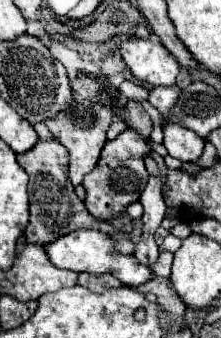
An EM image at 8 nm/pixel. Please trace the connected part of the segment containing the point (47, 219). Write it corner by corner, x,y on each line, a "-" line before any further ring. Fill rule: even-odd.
38,140
36,146
32,146
24,154
18,154
16,160
26,170
26,174
30,176
30,190
28,190
30,192
30,222
26,226
26,240
28,242
48,244
54,238
68,234
72,230
78,230
78,228
96,228
100,232
114,234
114,228
104,220
92,218
92,214
86,210
84,202
80,202
80,198
74,194
74,188
66,178
68,150
58,140
-
44,188
50,190
50,198
44,198
46,202
38,202
34,194
44,190

